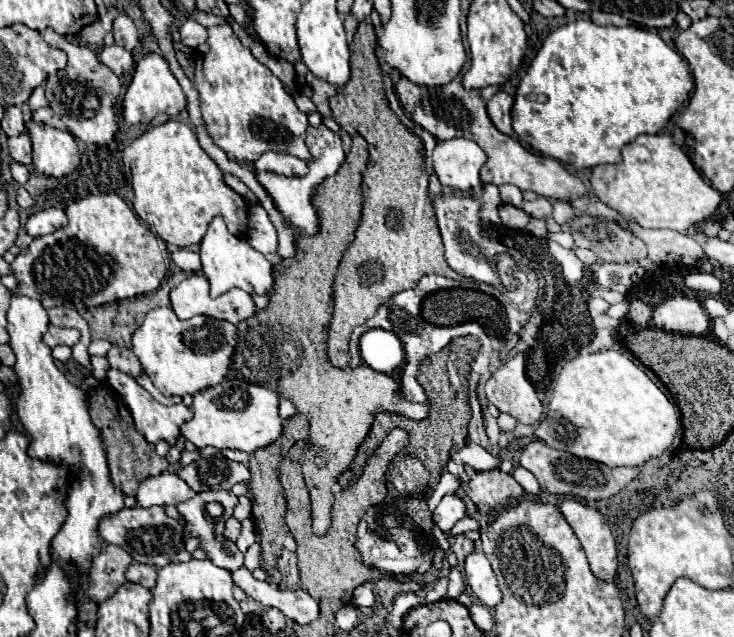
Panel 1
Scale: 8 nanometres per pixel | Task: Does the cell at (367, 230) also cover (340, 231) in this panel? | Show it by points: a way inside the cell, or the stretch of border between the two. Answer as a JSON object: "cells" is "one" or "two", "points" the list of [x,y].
{"cells":"two","points":[[333,285],[340,260],[342,260],[346,250],[354,241],[355,233],[360,223],[364,205],[364,196],[361,189],[364,176]]}

